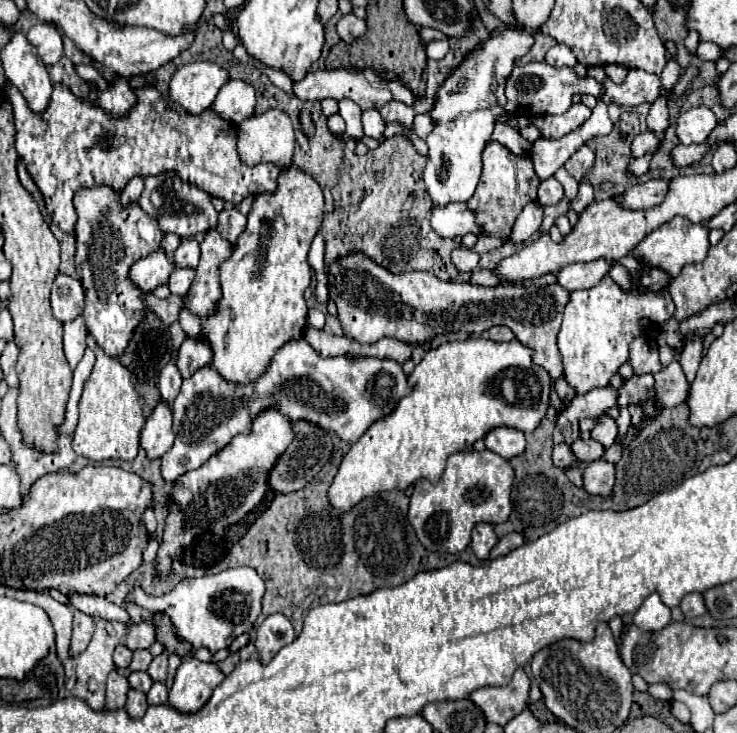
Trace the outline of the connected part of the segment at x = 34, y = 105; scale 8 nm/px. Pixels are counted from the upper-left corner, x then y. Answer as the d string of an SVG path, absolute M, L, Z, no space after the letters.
M15 32L11 36L11 40L7 42L7 46L1 50L1 62L3 62L3 70L5 70L5 76L7 80L19 88L19 92L25 96L25 100L29 102L29 108L33 112L43 112L49 104L49 98L51 98L51 80L49 80L49 74L45 70L45 64L39 60L39 54L37 54L37 48L33 44L29 44L29 40L25 38L23 32Z

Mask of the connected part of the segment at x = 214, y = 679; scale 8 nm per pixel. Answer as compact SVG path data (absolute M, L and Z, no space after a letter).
M185 658L181 662L181 666L177 668L175 682L173 682L173 688L169 692L169 704L183 714L193 714L211 698L211 692L223 680L225 680L225 674L219 670L219 666L215 662L201 662L197 658Z

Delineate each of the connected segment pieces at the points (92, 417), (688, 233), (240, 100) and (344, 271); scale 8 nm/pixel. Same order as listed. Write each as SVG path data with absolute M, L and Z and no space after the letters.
M93 346L93 350L97 354L97 362L89 380L85 382L79 402L79 424L73 434L73 448L79 456L85 456L93 462L109 458L135 460L139 452L139 434L143 430L145 418L141 414L141 404L131 374L117 358L107 356L99 346Z
M677 216L671 222L659 226L655 232L651 232L651 236L647 236L647 240L643 240L643 244L635 248L633 256L645 264L663 268L671 276L679 276L685 264L703 262L707 258L707 250L709 250L709 230L703 224L693 224L691 220Z
M227 80L219 90L211 110L227 122L239 124L253 114L255 90L243 80Z
M361 252L331 264L327 278L329 298L337 304L343 332L359 344L375 344L381 338L423 344L451 332L479 336L495 324L505 324L521 344L535 348L535 364L543 366L551 378L563 376L557 334L571 292L561 284L531 288L515 284L477 286L467 282L443 282L429 272L391 274L373 260L367 260Z

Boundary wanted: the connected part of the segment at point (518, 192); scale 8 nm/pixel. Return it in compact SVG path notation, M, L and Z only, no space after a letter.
M489 142L483 150L483 174L477 184L475 194L467 200L467 208L475 214L477 224L483 228L483 236L497 236L505 240L511 232L511 226L525 204L537 200L539 178L533 172L531 158L511 154L503 144Z

